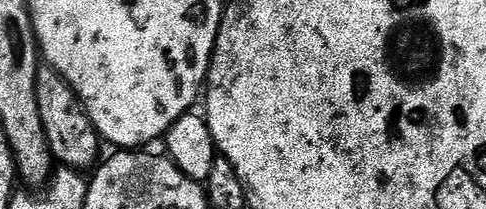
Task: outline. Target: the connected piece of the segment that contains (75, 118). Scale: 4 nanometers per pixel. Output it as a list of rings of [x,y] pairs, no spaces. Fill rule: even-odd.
[[[46,65],[40,66],[37,73],[37,109],[41,109],[41,125],[45,125],[45,137],[49,141],[51,158],[56,164],[86,172],[100,162],[101,140],[95,132],[89,113],[76,97],[69,81],[65,81],[53,68]]]

